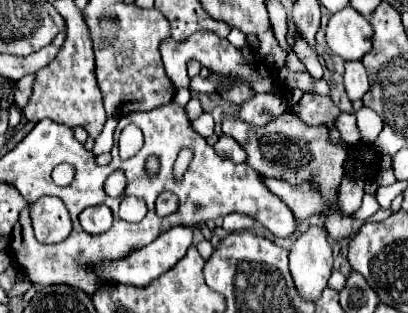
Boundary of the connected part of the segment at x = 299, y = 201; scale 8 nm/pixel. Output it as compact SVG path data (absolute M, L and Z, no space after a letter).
M265 178L263 182L273 194L277 194L291 208L297 220L305 220L313 214L327 212L327 202L321 198L317 190L311 188L311 184L291 186L287 182L273 180L273 178Z

